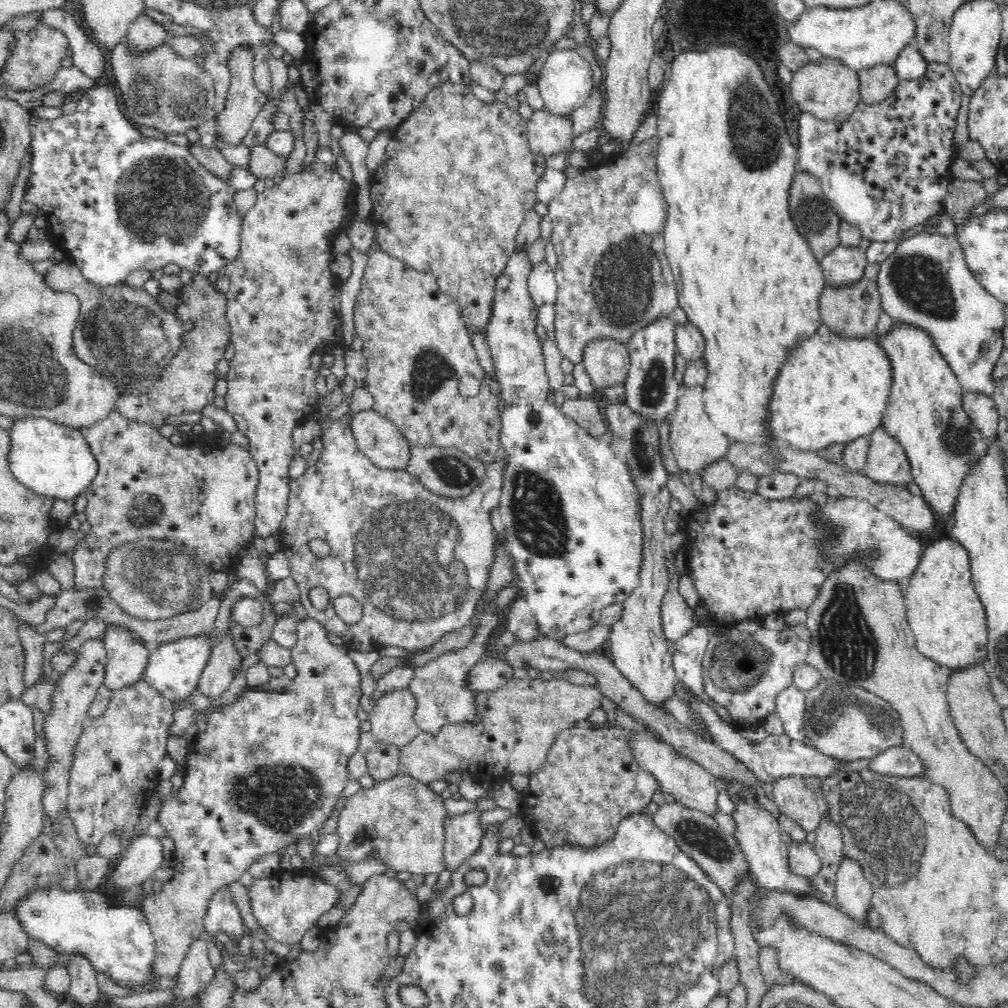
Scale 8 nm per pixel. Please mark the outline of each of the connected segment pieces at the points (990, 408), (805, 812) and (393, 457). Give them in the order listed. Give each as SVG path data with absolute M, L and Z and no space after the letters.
M964 390L963 402L963 408L973 426L982 432L984 438L991 440L997 437L999 413L991 396L978 391Z
M798 776L780 778L772 783L774 807L791 818L805 834L816 833L823 816L818 811L818 798Z
M372 410L355 414L353 434L358 449L374 467L400 472L410 467L411 444L384 416Z

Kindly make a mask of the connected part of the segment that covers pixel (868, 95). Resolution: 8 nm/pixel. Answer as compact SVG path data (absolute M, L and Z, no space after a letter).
M875 64L859 71L860 100L872 104L891 95L902 81L894 64Z

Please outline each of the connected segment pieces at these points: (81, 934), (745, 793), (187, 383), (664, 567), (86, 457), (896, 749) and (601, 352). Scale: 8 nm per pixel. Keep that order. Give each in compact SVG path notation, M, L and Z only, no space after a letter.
M61 887L58 889L48 888L47 890L40 890L34 893L31 893L25 900L22 902L22 905L18 909L14 909L17 912L18 917L22 919L22 925L27 928L27 932L29 932L30 938L43 938L45 942L48 942L51 946L56 948L56 951L63 954L67 954L68 951L84 951L96 969L99 972L106 974L108 978L111 978L118 984L118 986L122 986L122 988L128 988L128 990L132 990L132 992L144 992L144 994L148 994L148 992L158 992L158 988L160 988L160 973L158 973L158 969L156 969L156 940L154 939L150 923L148 919L143 914L140 908L127 908L122 905L118 905L117 907L109 907L106 903L106 899L104 896L98 894L98 892L84 892L84 891L69 891L66 887Z
M726 775L714 776L718 782L718 788L728 796L728 800L734 804L734 810L730 812L732 820L732 836L737 842L738 848L746 857L748 865L756 878L757 885L765 888L784 888L796 894L805 894L808 888L808 880L800 879L790 875L787 862L787 847L782 841L782 829L777 817L772 811L760 803L758 793L754 785L738 779L738 777L728 777Z
M193 276L193 282L184 286L178 297L176 311L180 319L190 328L184 346L170 364L163 369L162 376L150 392L138 395L122 394L114 410L121 416L160 427L168 415L196 413L213 403L215 398L216 364L222 358L231 336L227 320L223 315L225 295L214 288L208 279Z
M611 403L605 418L612 431L611 451L624 464L637 488L642 524L642 556L637 584L622 600L622 614L619 621L610 626L605 648L612 654L612 662L618 671L646 698L661 705L662 700L672 698L671 686L677 678L673 668L673 643L661 627L661 606L670 584L670 558L666 550L670 533L665 524L671 498L669 475L662 465L658 428L632 415L624 404Z
M32 417L15 422L11 433L12 473L34 492L57 499L75 499L90 488L99 465L80 430L45 417Z
M902 742L889 746L870 760L870 767L876 772L894 776L926 777L928 769L924 759L913 748Z
M614 340L590 342L586 346L584 366L597 391L620 385L629 369L627 347Z

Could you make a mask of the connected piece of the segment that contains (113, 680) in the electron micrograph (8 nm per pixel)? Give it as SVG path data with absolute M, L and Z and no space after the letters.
M128 627L110 628L103 638L106 666L101 685L112 693L128 688L141 680L146 668L148 648L140 646L131 636Z

